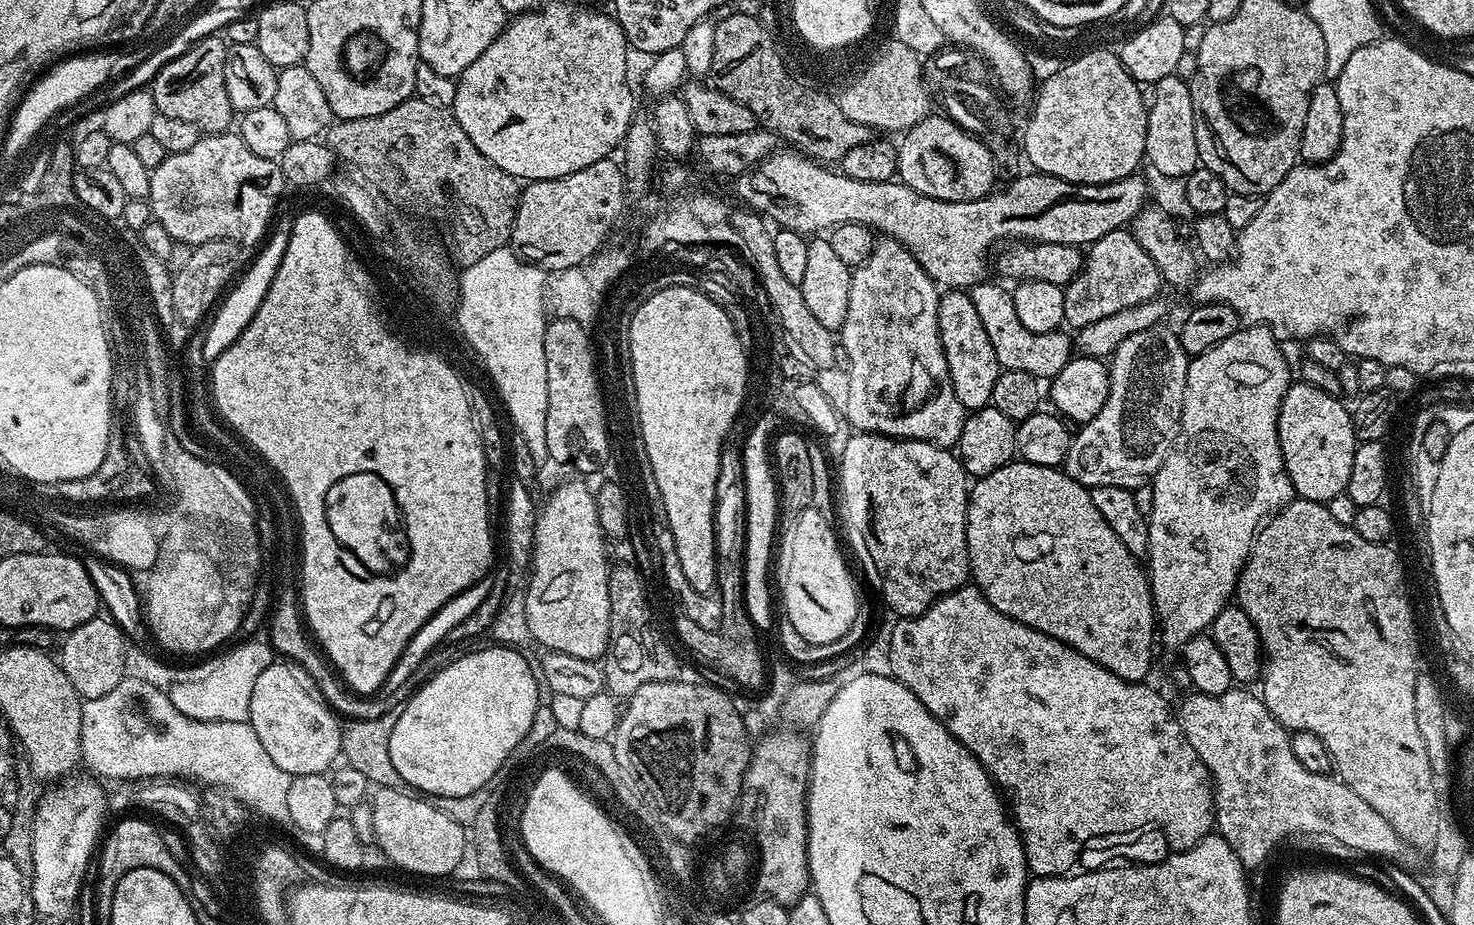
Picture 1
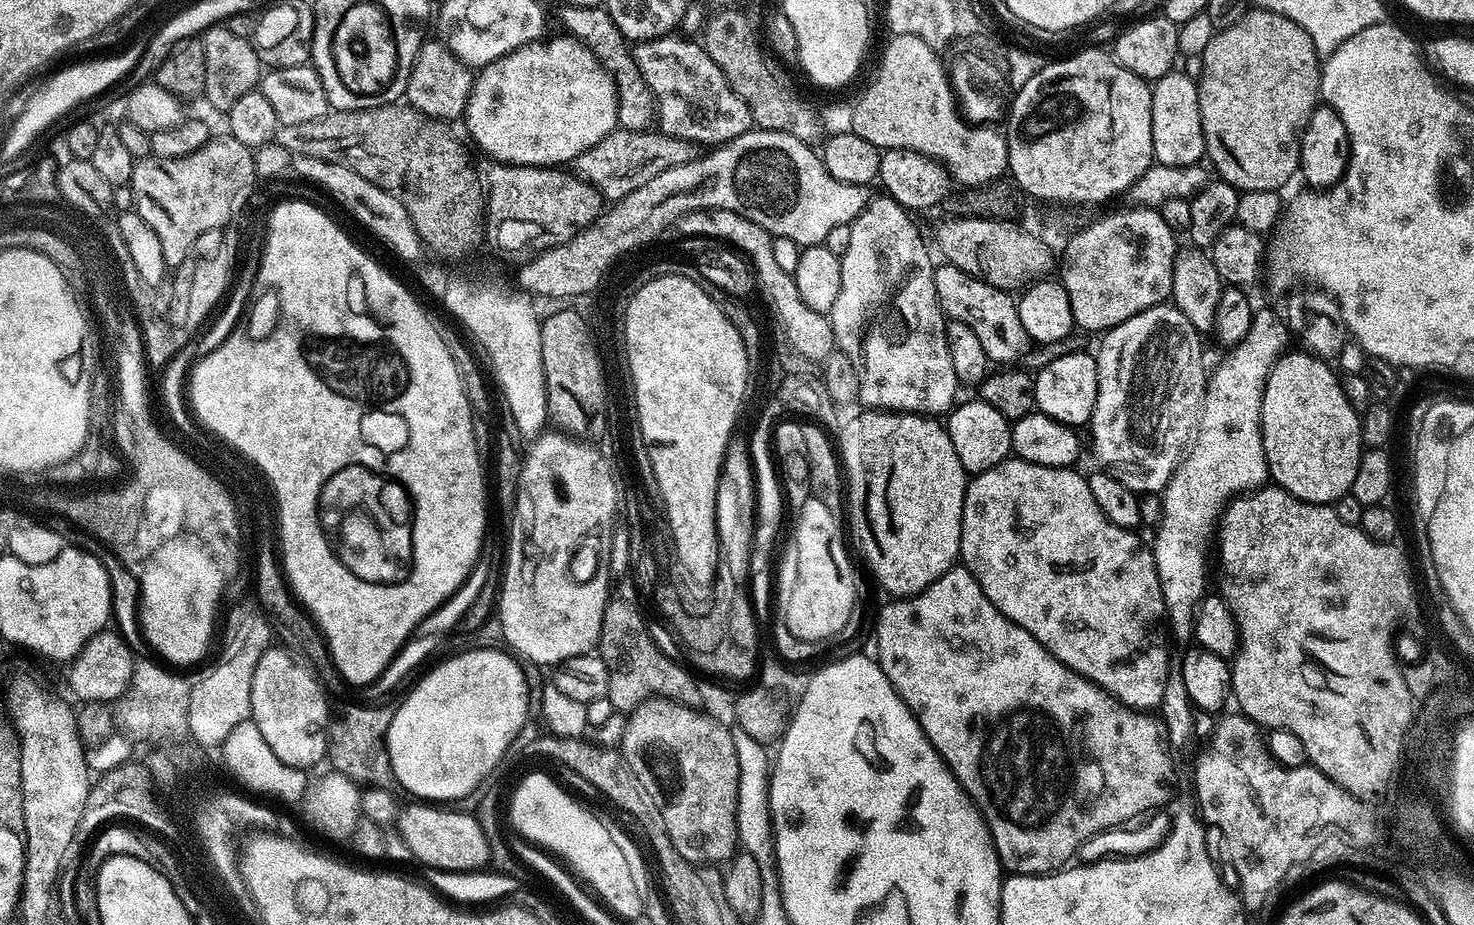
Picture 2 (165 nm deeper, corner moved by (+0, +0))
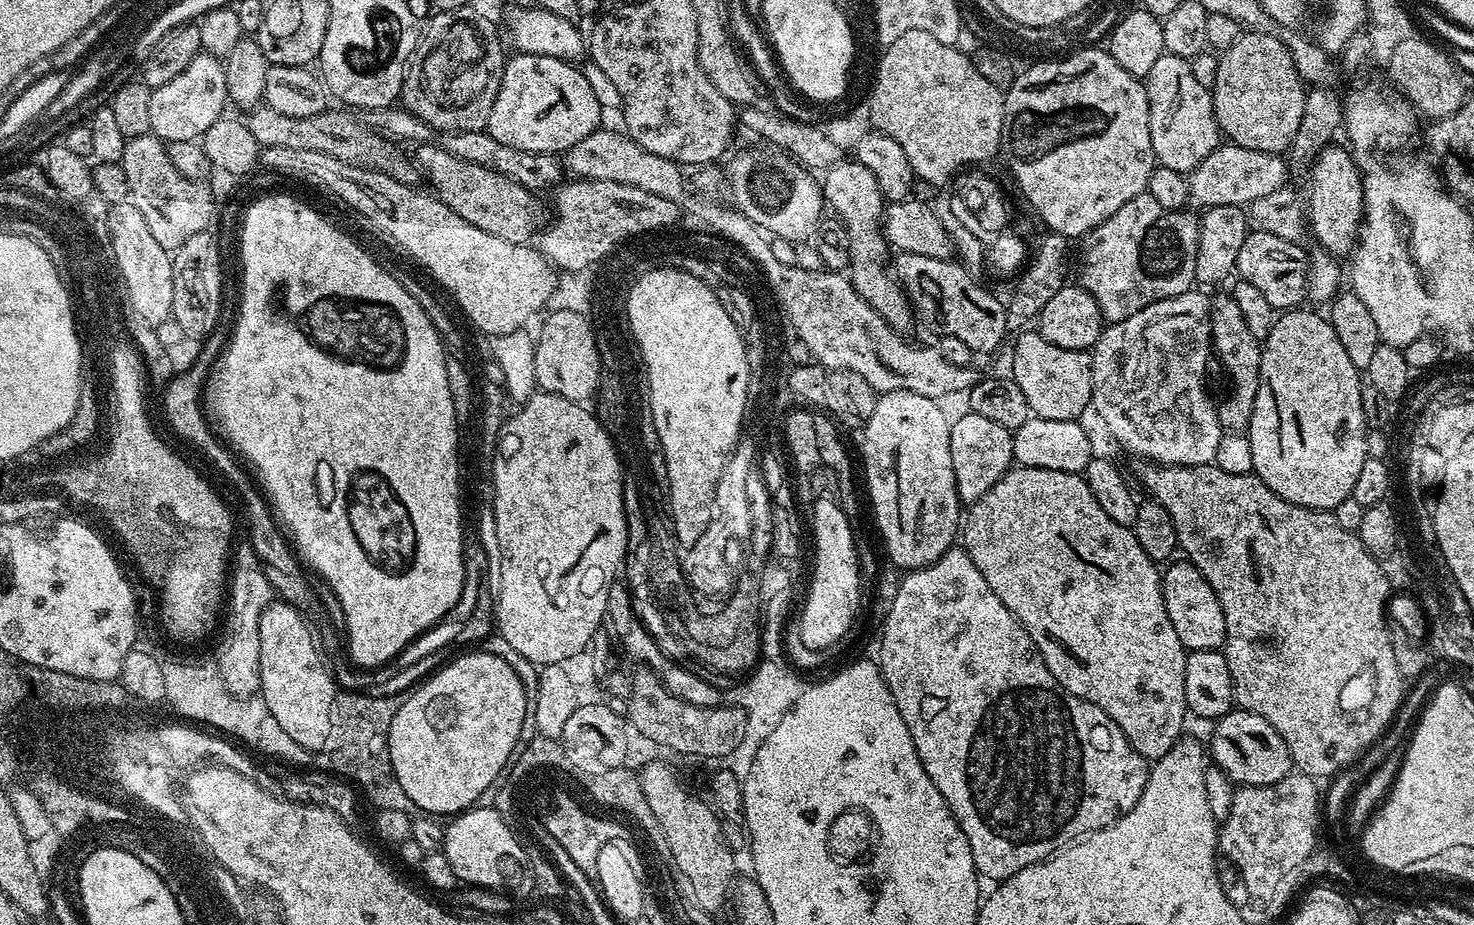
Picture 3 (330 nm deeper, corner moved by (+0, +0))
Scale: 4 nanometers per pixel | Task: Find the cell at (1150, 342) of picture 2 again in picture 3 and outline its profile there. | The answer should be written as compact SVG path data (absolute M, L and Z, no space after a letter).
M1189 290L1187 292L1183 292L1182 294L1178 294L1174 298L1166 298L1162 302L1154 302L1150 306L1146 306L1142 310L1138 310L1138 314L1134 314L1130 318L1126 318L1122 322L1118 322L1117 324L1108 324L1107 327L1101 331L1099 338L1096 340L1094 347L1091 349L1092 353L1092 402L1091 407L1096 408L1096 412L1100 415L1100 420L1102 423L1108 427L1108 432L1113 436L1114 439L1117 440L1118 443L1121 444L1122 447L1125 448L1128 452L1133 452L1133 457L1142 459L1142 460L1150 460L1158 464L1181 464L1182 466L1190 466L1191 464L1211 464L1215 461L1216 455L1218 454L1218 446L1220 445L1220 438L1222 435L1222 429L1220 423L1218 422L1218 414L1216 413L1216 404L1214 400L1211 400L1208 397L1208 392L1204 389L1204 371L1208 368L1208 356L1210 360L1210 353L1212 352L1212 319L1208 317L1208 309L1210 307L1209 297L1206 295L1203 296L1202 293L1196 292L1200 290Z

